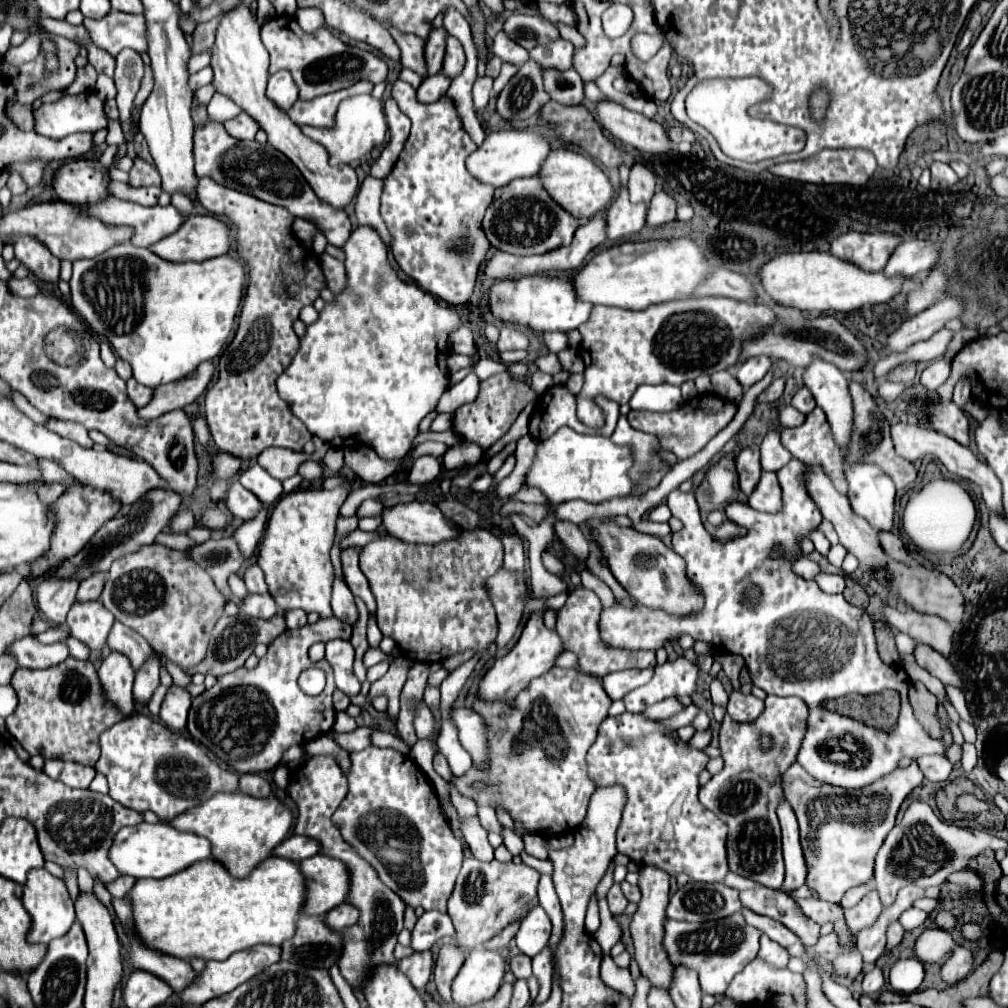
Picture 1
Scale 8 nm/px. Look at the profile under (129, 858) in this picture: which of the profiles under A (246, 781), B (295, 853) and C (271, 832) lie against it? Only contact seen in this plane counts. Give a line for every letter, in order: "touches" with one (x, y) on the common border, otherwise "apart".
A: apart
B: apart
C: touches (183, 832)

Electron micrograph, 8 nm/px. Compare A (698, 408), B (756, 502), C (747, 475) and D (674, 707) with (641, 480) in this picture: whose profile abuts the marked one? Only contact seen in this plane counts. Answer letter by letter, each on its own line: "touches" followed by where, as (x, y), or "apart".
A: touches (641, 430)
B: apart
C: apart
D: apart

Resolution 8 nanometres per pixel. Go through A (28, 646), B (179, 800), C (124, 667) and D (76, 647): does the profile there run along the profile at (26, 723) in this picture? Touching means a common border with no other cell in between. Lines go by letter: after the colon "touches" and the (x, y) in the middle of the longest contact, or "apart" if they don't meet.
A: touches (43, 668)
B: touches (105, 730)
C: touches (108, 699)
D: touches (78, 658)

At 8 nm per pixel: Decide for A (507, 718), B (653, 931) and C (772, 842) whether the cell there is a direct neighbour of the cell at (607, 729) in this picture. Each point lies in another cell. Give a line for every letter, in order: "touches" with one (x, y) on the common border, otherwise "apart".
A: touches (587, 752)
B: touches (657, 868)
C: touches (720, 820)

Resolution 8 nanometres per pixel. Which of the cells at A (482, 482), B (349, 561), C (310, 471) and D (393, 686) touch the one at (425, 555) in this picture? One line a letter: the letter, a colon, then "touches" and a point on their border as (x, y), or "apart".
A: apart
B: touches (367, 581)
C: apart
D: touches (406, 657)

